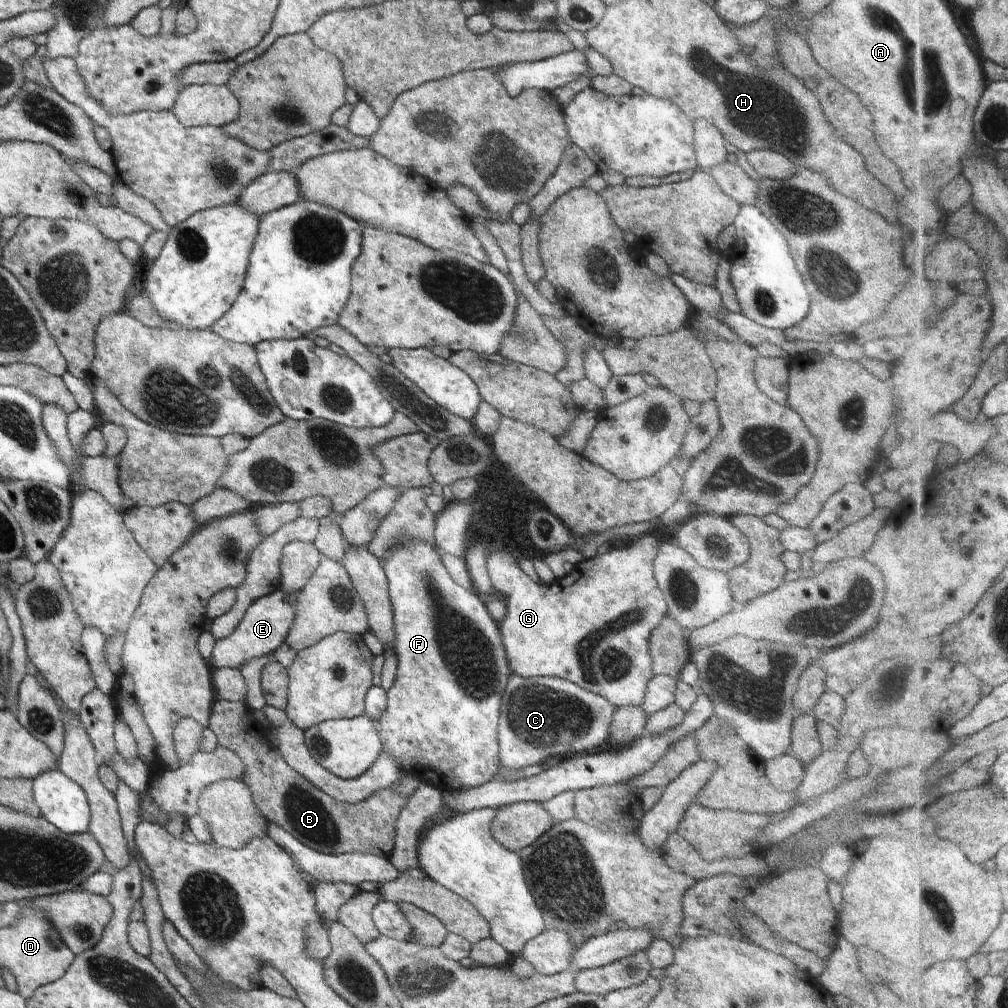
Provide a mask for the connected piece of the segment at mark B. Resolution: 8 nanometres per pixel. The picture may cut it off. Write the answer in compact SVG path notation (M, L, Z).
M218 698L209 718L212 732L220 746L233 750L245 766L243 780L251 790L252 800L269 822L276 823L291 834L298 842L327 855L344 853L364 853L388 858L395 845L396 821L400 811L410 797L397 793L397 784L373 792L366 800L356 804L338 803L310 784L299 772L286 764L281 752L268 740L263 724L260 724L245 701L230 701Z

